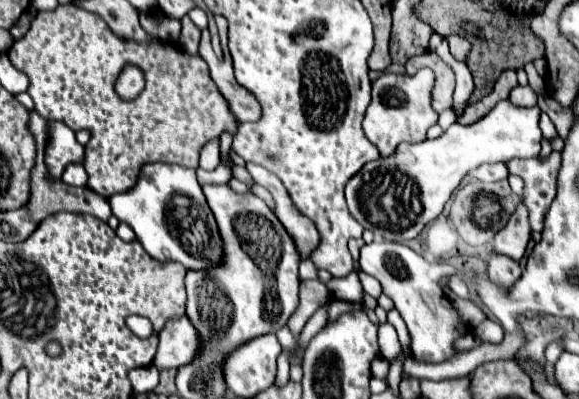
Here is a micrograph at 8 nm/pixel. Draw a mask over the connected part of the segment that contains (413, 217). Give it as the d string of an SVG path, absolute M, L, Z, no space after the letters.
M509 99L499 101L481 121L471 125L453 123L441 137L433 141L421 143L401 143L397 151L389 157L381 157L377 161L369 161L355 177L349 179L345 187L345 197L351 215L365 227L371 229L377 241L409 241L415 239L421 229L439 217L445 203L449 201L451 193L459 187L461 179L475 167L483 163L499 163L509 161L513 157L537 157L541 151L541 129L539 129L539 113L541 109L535 107L519 107L513 105Z

